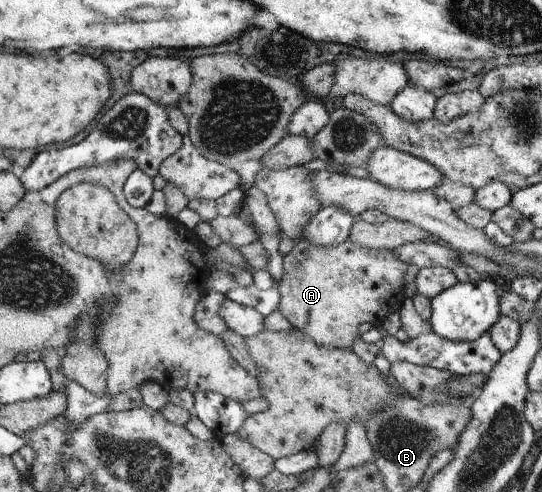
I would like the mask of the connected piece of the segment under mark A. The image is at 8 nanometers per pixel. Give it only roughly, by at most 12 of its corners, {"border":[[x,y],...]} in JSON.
{"border":[[295,241],[279,311],[318,345],[404,301],[394,250]]}

